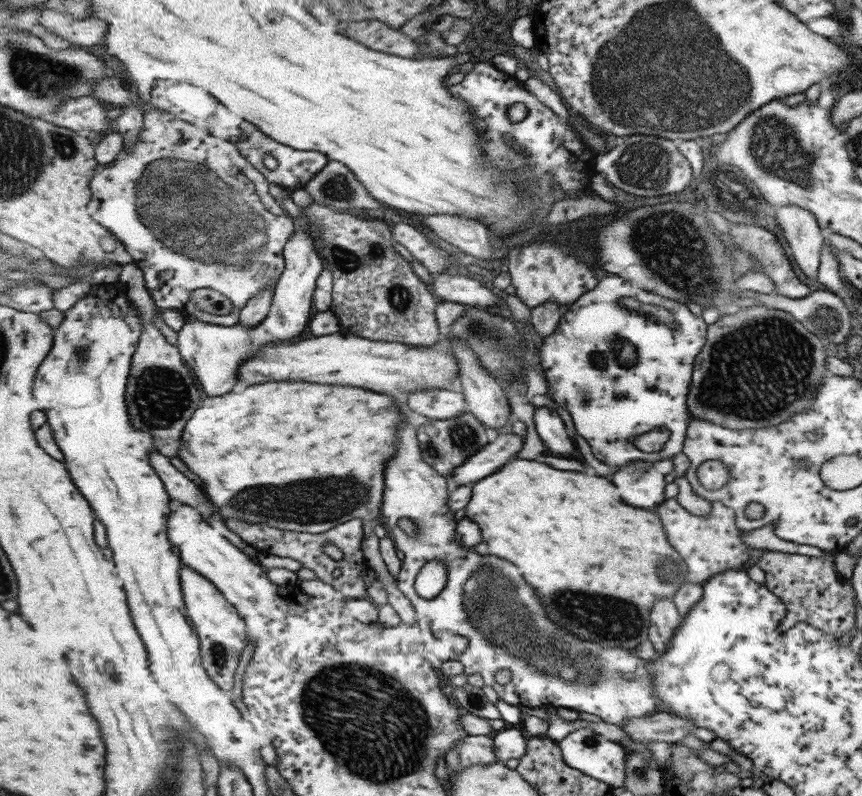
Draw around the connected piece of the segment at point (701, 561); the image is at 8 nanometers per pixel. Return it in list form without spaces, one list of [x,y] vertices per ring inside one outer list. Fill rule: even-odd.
[[[674,497],[662,503],[657,508],[657,514],[661,516],[670,543],[687,563],[688,581],[703,585],[711,576],[727,568],[747,570],[751,566],[752,559],[747,554],[749,547],[740,539],[740,531],[734,525],[734,513],[723,504],[712,504],[709,516],[695,516]]]

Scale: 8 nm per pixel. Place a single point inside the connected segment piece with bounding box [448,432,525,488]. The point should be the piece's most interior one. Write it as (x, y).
(504, 446)

